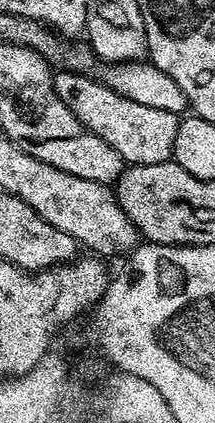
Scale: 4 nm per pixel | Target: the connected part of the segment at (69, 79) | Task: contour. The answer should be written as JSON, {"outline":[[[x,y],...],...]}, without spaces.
{"outline":[[[59,70],[54,73],[54,77],[61,102],[73,110],[75,119],[80,120],[87,131],[97,134],[97,138],[109,142],[109,146],[113,146],[113,150],[117,150],[117,154],[121,154],[128,165],[172,159],[173,138],[177,138],[180,122],[176,113],[157,110],[154,106],[141,106],[141,102],[129,102],[129,98],[104,86],[102,79],[95,77],[94,80],[91,74]]]}

